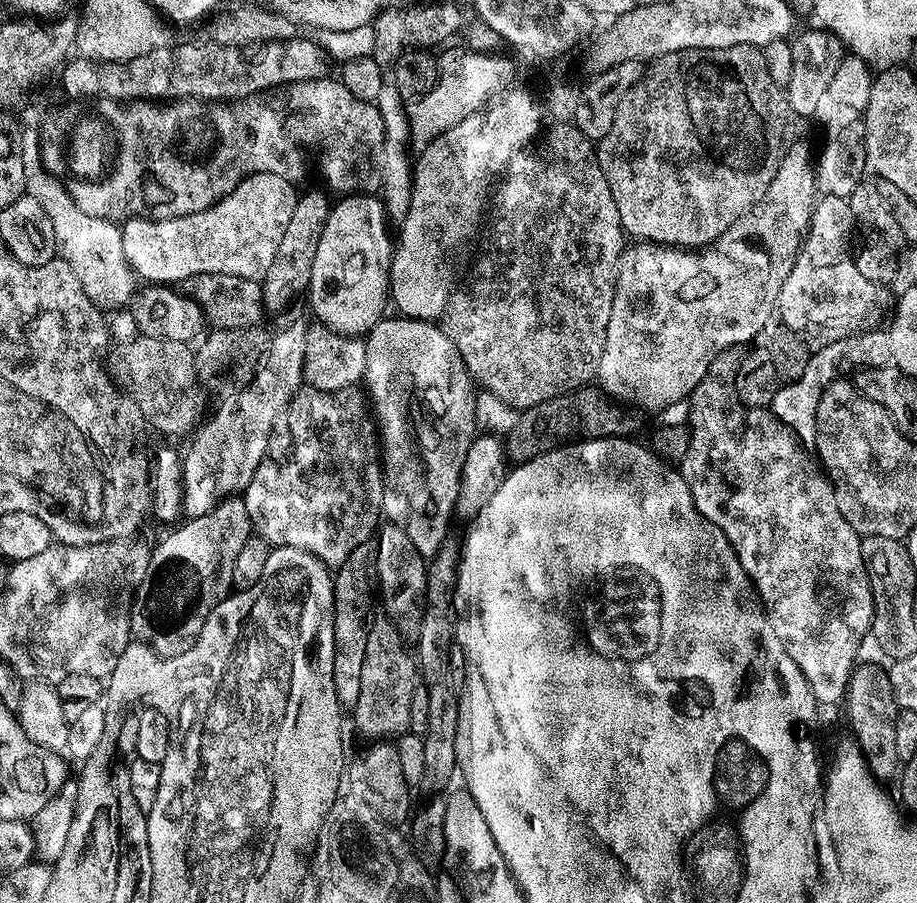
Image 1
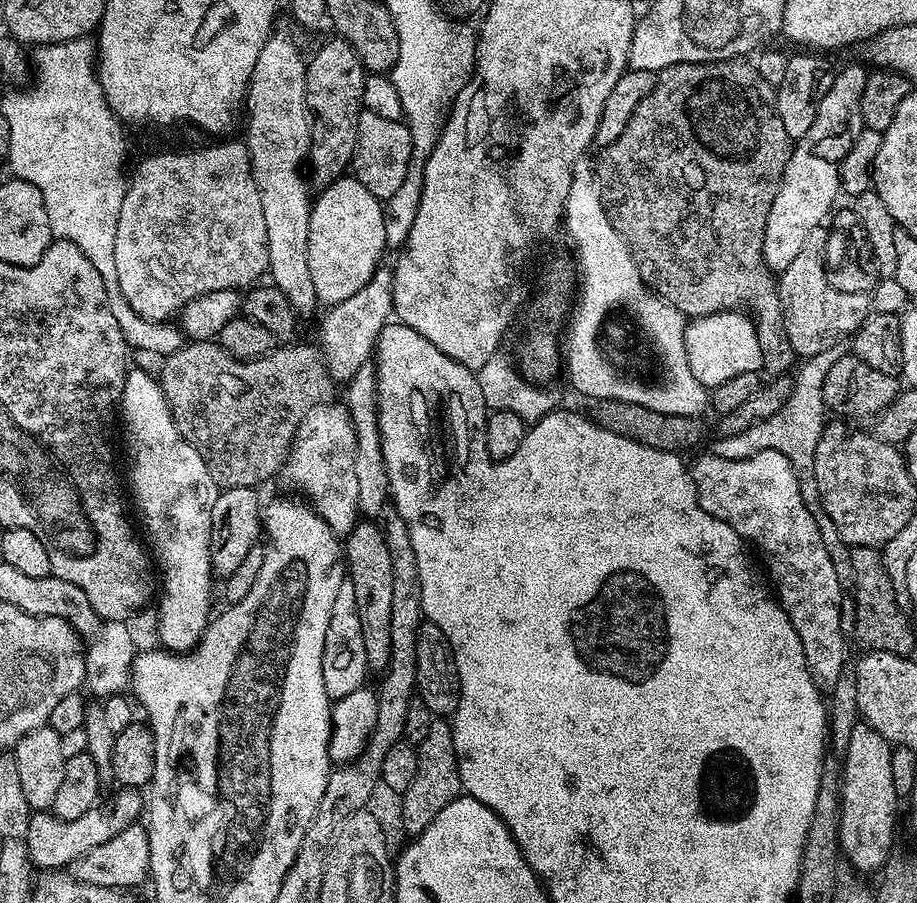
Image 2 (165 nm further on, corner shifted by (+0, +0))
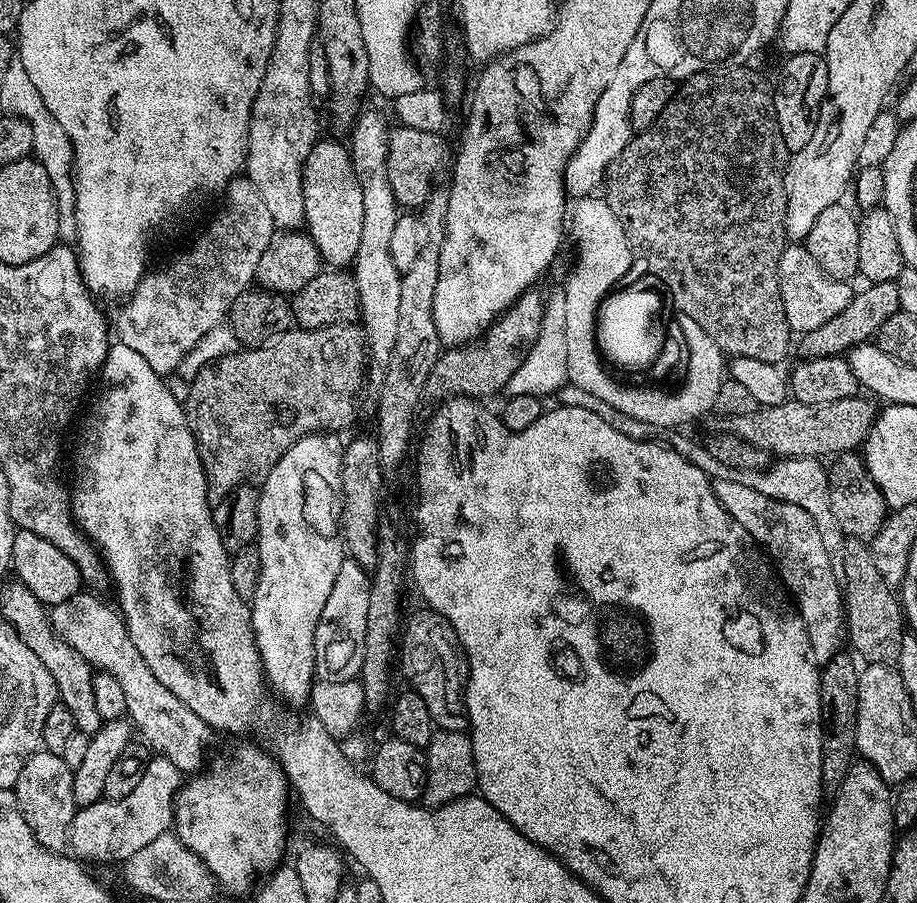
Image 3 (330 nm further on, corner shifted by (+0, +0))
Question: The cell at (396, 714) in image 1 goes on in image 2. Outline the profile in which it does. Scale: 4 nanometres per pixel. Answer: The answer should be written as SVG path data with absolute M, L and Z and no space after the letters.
M368 518L361 519L343 541L342 555L346 579L354 586L354 606L358 610L358 626L362 630L362 643L366 646L368 666L373 673L380 674L390 662L390 605L394 591L394 562L390 558L390 550L386 550L386 538L381 525Z

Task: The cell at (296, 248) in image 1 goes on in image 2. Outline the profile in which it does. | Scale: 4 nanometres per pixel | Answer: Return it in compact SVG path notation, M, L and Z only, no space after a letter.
M331 38L306 64L306 102L312 111L312 144L308 147L307 167L310 180L322 189L349 171L358 142L358 122L364 108L362 86L365 70L354 46L345 40Z

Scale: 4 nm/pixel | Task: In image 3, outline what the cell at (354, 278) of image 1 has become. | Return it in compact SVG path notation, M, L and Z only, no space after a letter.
M317 139L302 170L302 194L306 231L318 246L321 261L336 270L347 269L356 259L358 242L362 242L362 186L358 186L358 178L354 174L351 151L336 140Z

